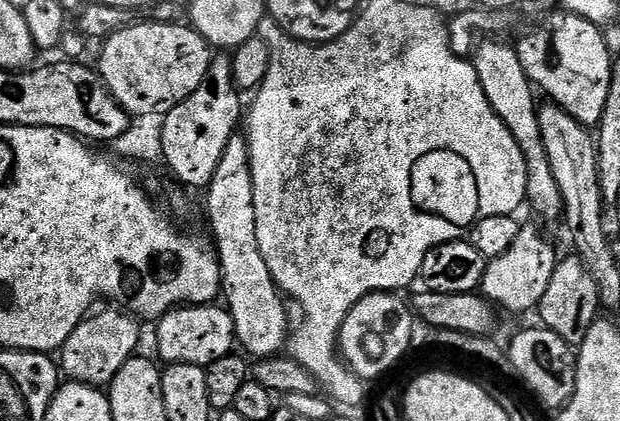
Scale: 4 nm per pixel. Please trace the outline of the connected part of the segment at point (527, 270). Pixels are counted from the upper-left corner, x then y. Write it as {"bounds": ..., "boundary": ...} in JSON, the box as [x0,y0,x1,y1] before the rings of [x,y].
{"bounds":[481,227,557,312],"boundary":[[[520,227],[517,238],[505,254],[487,261],[481,292],[496,309],[507,312],[527,312],[538,309],[541,298],[549,286],[549,278],[557,263],[557,256],[551,253],[547,240],[535,228]]]}

